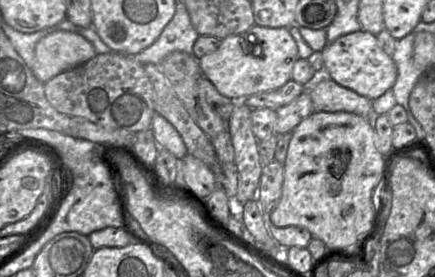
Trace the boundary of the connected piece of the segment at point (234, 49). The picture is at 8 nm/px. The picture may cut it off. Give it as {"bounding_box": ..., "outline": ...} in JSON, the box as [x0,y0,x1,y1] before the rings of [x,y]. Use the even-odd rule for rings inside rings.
{"bounding_box":[199,24,299,101],"outline":[[[254,24],[247,31],[228,36],[214,52],[199,58],[203,75],[218,92],[235,101],[280,88],[292,79],[295,62],[299,59],[298,47],[289,28],[271,28]]]}

